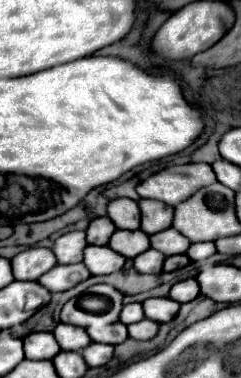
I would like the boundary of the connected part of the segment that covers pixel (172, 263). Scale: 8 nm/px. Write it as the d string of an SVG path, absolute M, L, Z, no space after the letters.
M179 254L179 256L169 256L169 258L165 260L163 270L165 270L165 272L173 272L173 270L179 270L179 268L187 266L189 262L191 262L191 260L189 260L185 254Z

